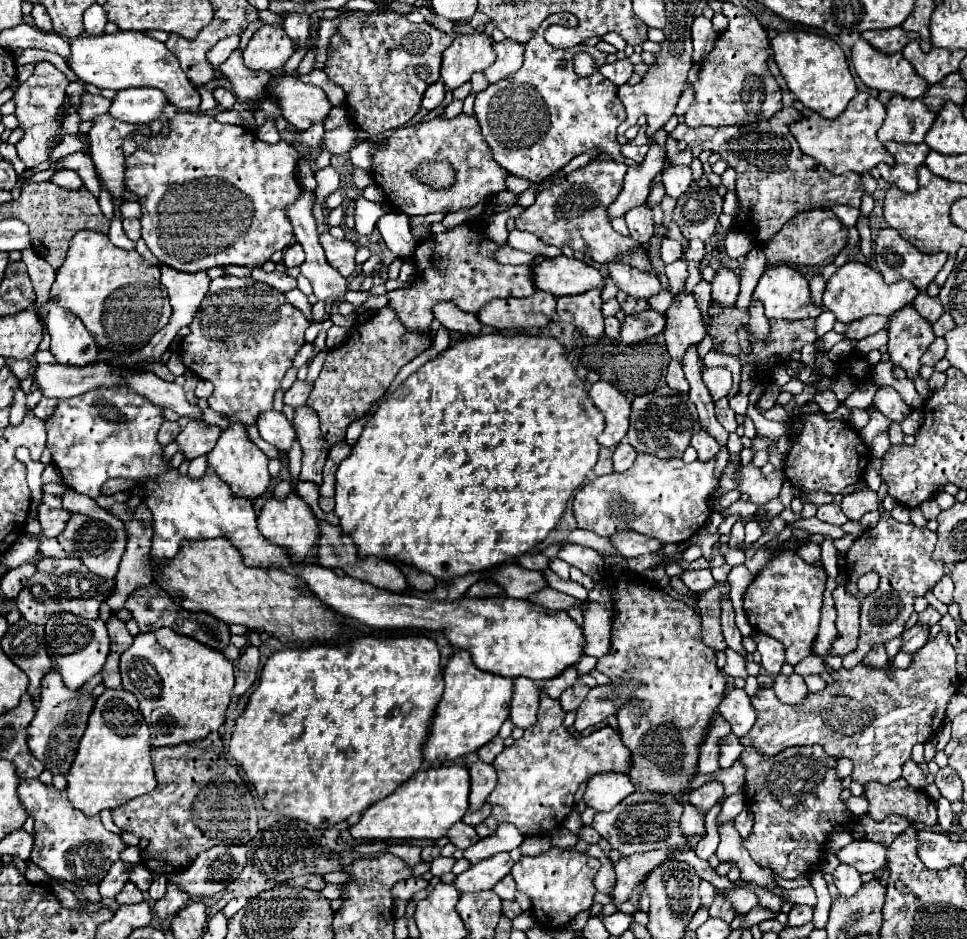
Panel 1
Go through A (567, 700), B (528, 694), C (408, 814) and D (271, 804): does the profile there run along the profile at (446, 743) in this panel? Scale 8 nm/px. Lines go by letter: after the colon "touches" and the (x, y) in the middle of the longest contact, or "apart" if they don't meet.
A: apart
B: touches (511, 697)
C: touches (444, 764)
D: touches (433, 714)

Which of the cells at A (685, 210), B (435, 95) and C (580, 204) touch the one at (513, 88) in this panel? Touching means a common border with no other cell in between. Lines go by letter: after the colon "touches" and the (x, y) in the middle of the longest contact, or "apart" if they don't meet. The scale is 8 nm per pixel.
A: apart
B: apart
C: touches (620, 161)

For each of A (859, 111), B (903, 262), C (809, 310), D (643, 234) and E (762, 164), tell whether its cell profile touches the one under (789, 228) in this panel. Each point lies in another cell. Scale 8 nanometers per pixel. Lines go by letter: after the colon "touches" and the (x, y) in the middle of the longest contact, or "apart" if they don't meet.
A: apart
B: apart
C: touches (781, 264)
D: apart
E: touches (791, 218)

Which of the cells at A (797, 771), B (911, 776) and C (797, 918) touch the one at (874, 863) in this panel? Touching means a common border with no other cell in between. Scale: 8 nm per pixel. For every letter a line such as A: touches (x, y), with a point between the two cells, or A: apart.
A: touches (875, 841)
B: apart
C: apart

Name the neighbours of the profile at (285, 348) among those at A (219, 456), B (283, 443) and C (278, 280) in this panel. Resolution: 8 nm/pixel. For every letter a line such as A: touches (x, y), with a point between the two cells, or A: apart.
A: touches (239, 422)
B: touches (261, 414)
C: touches (267, 284)

